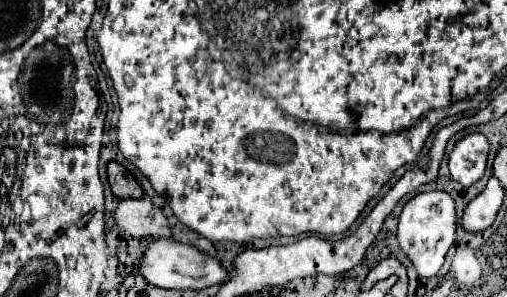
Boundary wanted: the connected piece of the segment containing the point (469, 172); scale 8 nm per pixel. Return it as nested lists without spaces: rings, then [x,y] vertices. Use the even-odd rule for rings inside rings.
[[[468,134],[456,142],[448,166],[452,178],[462,186],[472,186],[484,176],[488,158],[488,138],[484,134]]]

